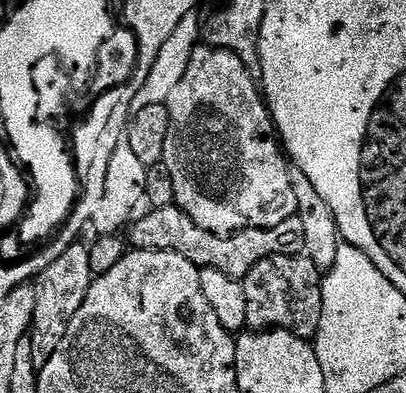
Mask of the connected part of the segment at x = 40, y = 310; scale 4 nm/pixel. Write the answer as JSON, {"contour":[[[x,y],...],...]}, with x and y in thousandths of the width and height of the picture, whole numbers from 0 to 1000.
{"contour":[[[170,621],[163,639],[153,639],[153,649],[143,649],[143,659],[133,659],[133,669],[123,669],[123,679],[113,679],[86,707],[89,728],[89,768],[84,771],[84,812],[74,855],[84,873],[84,934],[99,941],[113,934],[113,924],[123,924],[123,903],[133,903],[133,893],[143,893],[143,873],[153,873],[153,860],[163,852],[163,832],[172,832],[172,812],[182,812],[182,802],[192,794],[192,781],[202,781],[202,761],[212,761],[212,751],[222,740],[232,707],[222,690],[222,631],[214,621],[185,623]]]}

